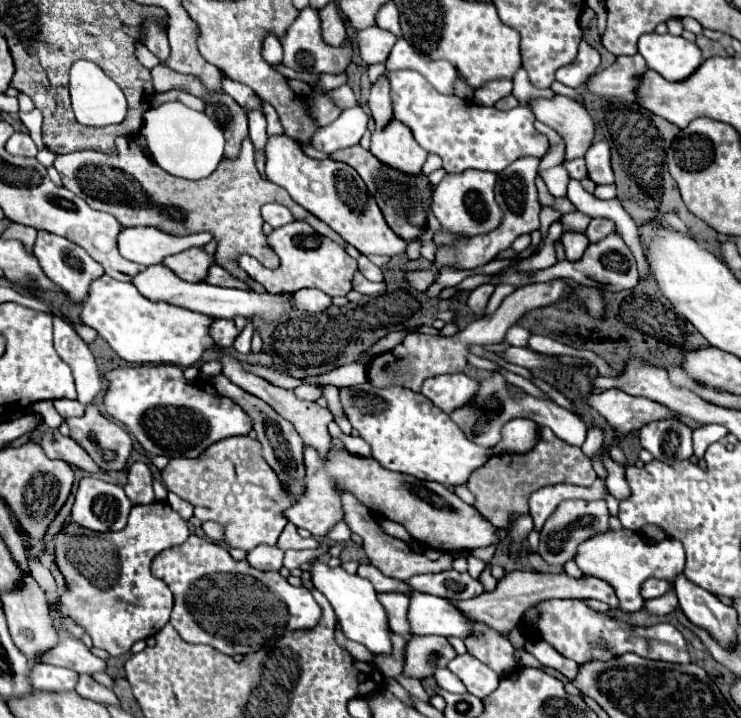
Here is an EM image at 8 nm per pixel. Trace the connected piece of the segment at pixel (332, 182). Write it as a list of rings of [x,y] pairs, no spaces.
[[[272,136],[268,138],[266,144],[266,174],[270,182],[288,190],[294,202],[298,202],[310,214],[320,218],[324,224],[328,224],[360,254],[396,256],[406,250],[408,244],[390,230],[376,200],[368,194],[364,180],[352,166],[330,158],[328,160],[308,158],[296,140],[288,136]]]

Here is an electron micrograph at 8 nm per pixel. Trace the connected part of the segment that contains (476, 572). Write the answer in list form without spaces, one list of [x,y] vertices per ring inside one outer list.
[[[468,554],[466,560],[468,560],[468,574],[470,574],[472,578],[478,578],[478,576],[482,574],[482,570],[486,568],[486,564],[488,564],[488,562],[484,562],[484,560],[472,556],[472,554]]]

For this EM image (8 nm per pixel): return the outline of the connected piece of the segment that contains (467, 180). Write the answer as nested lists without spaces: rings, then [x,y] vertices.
[[[482,170],[446,174],[442,182],[436,186],[434,196],[432,196],[432,212],[438,218],[442,232],[478,236],[478,234],[488,234],[494,228],[498,228],[504,218],[504,212],[494,200],[496,178],[498,176],[494,172],[482,172]]]

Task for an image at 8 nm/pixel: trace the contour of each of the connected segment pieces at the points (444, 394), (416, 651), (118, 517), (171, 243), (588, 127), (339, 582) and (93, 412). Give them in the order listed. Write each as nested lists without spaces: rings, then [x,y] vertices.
[[[442,374],[424,380],[420,392],[428,396],[428,400],[434,402],[434,406],[450,414],[452,410],[470,402],[476,390],[478,382],[468,378],[466,374]]]
[[[414,636],[406,644],[404,674],[424,680],[434,674],[438,666],[446,666],[457,653],[446,638]]]
[[[86,476],[80,480],[72,520],[92,532],[116,532],[126,526],[132,502],[122,486]]]
[[[124,228],[118,236],[118,250],[124,258],[136,264],[154,266],[154,264],[162,264],[164,258],[168,256],[180,254],[190,246],[208,244],[210,240],[212,238],[208,232],[178,238],[158,228]]]
[[[552,96],[552,98],[530,98],[528,108],[534,110],[536,120],[554,128],[564,142],[568,144],[566,160],[582,158],[594,140],[594,122],[586,108],[568,98],[568,96]]]
[[[312,560],[310,574],[312,574],[314,588],[318,588],[328,598],[328,602],[332,604],[336,618],[338,618],[338,624],[340,624],[346,638],[364,644],[372,654],[388,654],[392,650],[386,610],[378,602],[374,586],[370,584],[370,580],[360,578],[358,574],[348,574],[340,566],[330,568],[328,564],[324,564],[320,560]]]
[[[88,406],[80,418],[70,418],[68,426],[70,438],[76,440],[104,472],[118,472],[126,466],[132,452],[132,438],[120,424],[102,416],[96,406]]]

